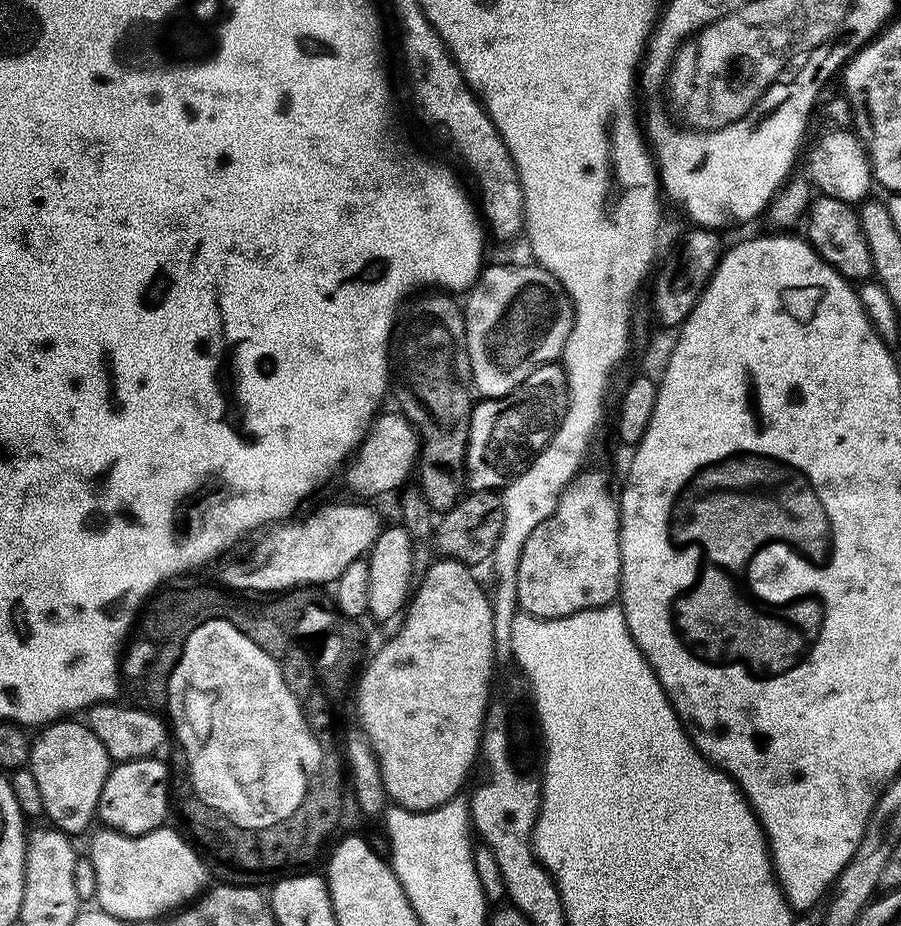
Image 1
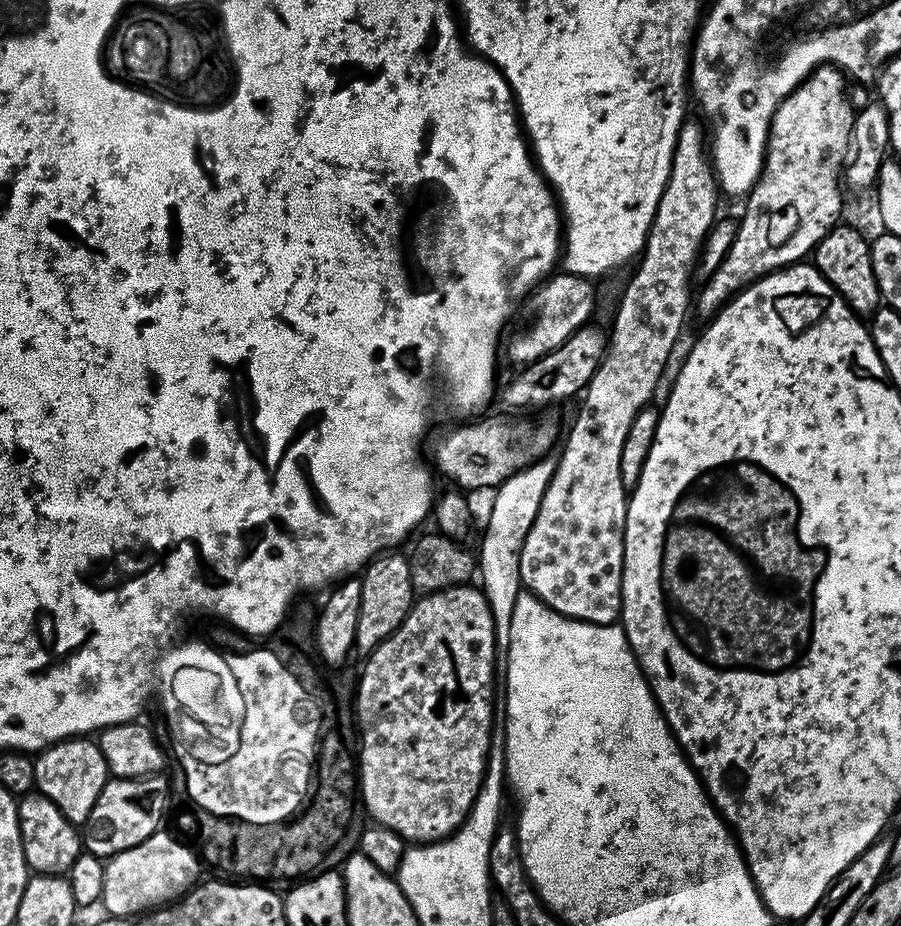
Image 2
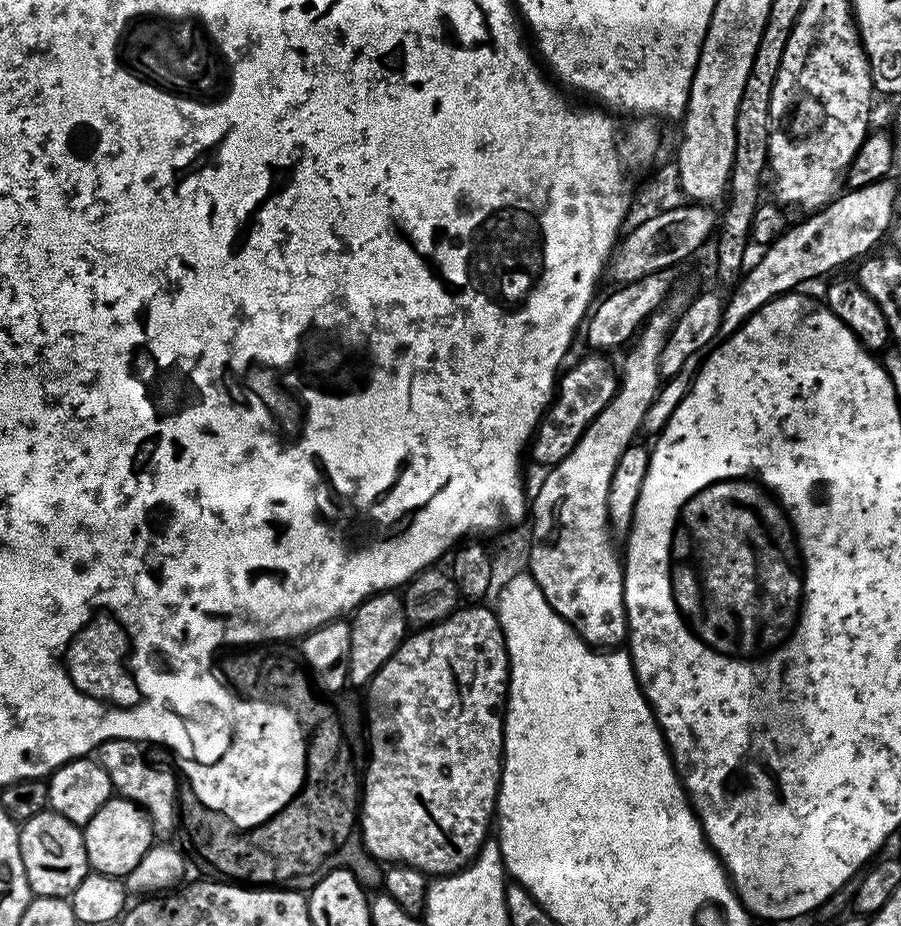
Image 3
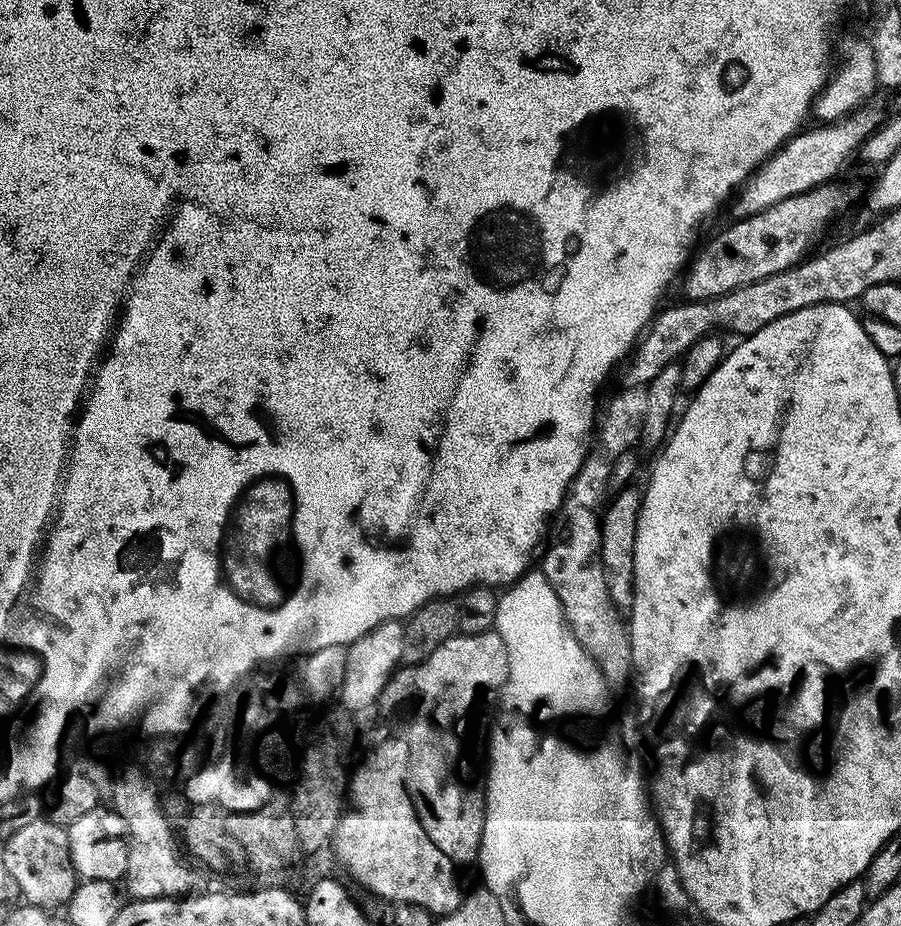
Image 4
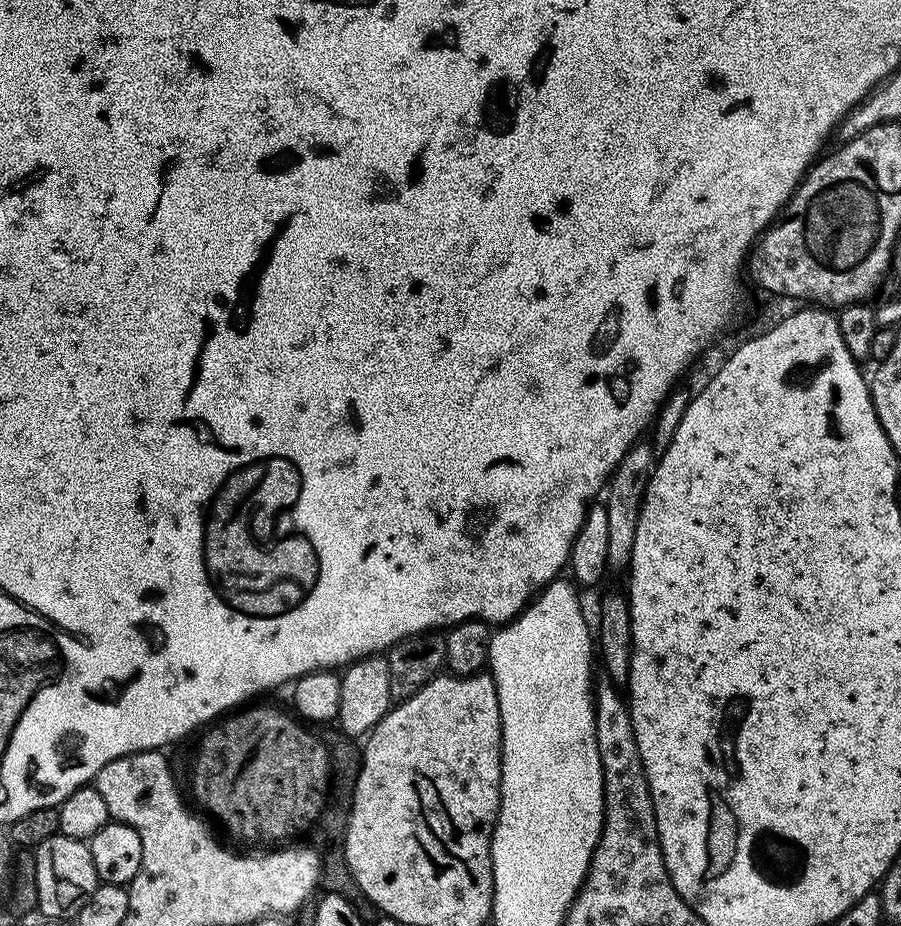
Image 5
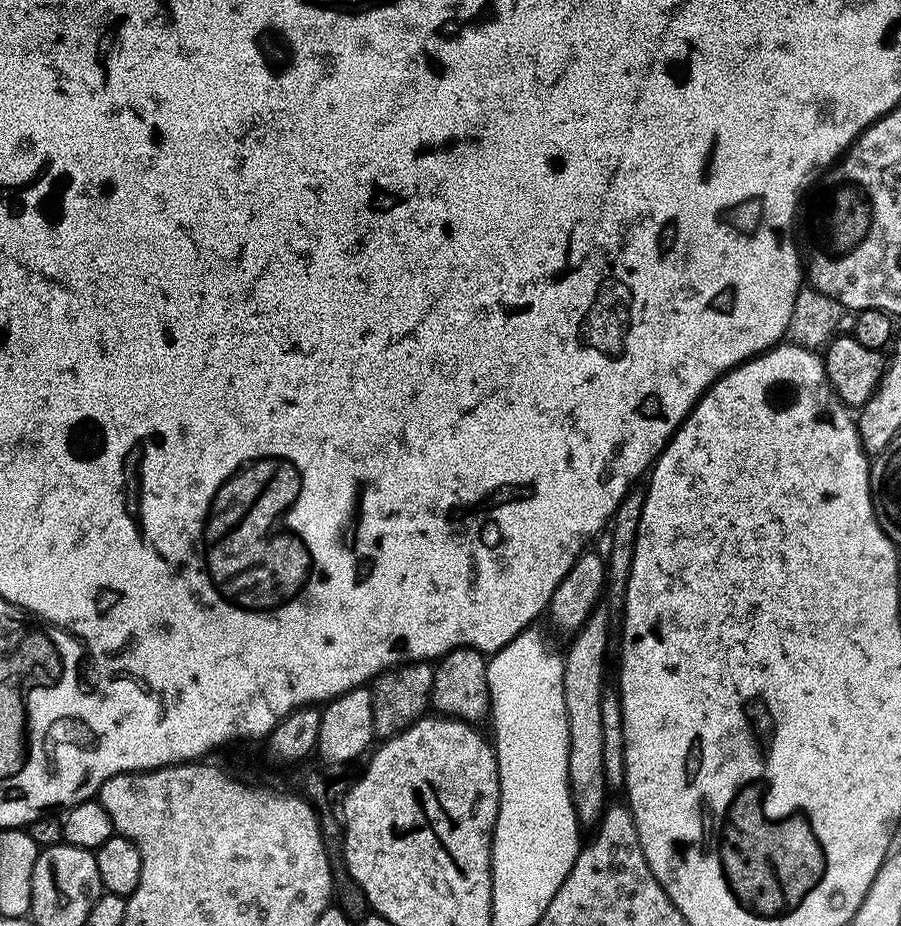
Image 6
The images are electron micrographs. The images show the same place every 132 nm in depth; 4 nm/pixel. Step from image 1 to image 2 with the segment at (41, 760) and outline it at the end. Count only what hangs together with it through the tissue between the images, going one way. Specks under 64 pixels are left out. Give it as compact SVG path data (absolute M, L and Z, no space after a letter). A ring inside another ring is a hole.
M73 738L63 741L47 749L40 758L42 760L35 761L39 791L49 796L58 810L62 810L64 817L77 826L87 825L90 814L110 779L108 763L99 743L92 741L91 744L88 740L91 739Z

